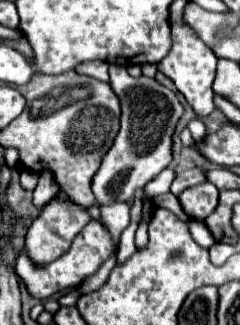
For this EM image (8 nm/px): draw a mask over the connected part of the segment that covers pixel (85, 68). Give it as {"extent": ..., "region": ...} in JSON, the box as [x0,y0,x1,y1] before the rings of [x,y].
{"extent":[75,61,109,81],"region":[[[89,61],[89,63],[81,63],[81,65],[77,65],[77,69],[75,69],[79,75],[95,75],[97,79],[101,79],[101,81],[109,81],[109,75],[107,75],[107,63],[103,65],[103,63],[99,63],[99,61]]]}

